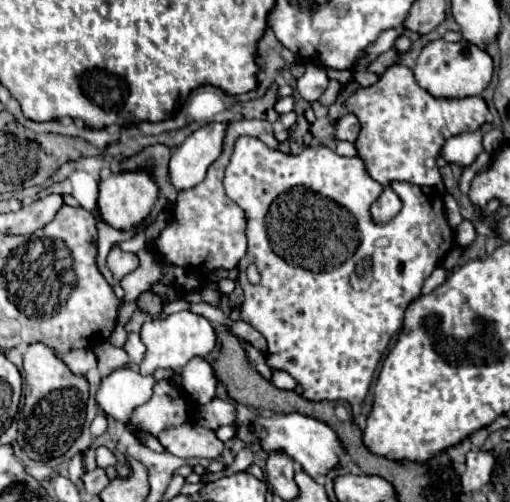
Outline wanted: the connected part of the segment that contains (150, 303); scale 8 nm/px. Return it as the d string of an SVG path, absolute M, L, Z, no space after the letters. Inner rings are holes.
M143 292L143 294L137 298L137 308L143 310L143 312L147 312L147 314L151 314L151 316L157 316L157 314L161 312L163 304L161 304L159 296L155 296L155 294L151 294L151 292Z

